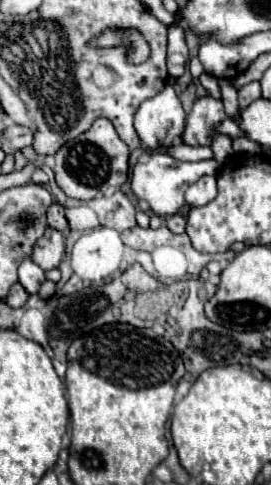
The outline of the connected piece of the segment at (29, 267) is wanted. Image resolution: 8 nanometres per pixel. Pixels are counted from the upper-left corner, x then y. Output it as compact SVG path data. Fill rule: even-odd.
M25 259L19 265L19 283L25 287L27 293L37 293L43 281L45 281L45 271L37 263L33 263L33 259Z

